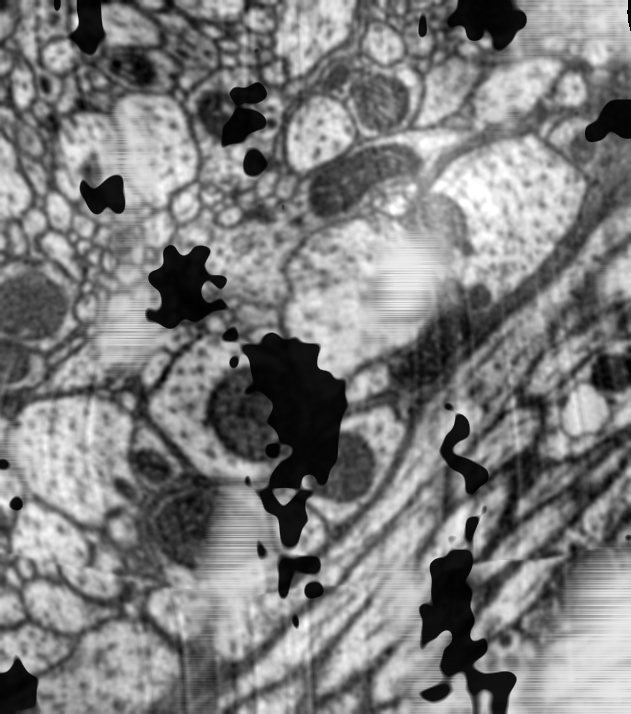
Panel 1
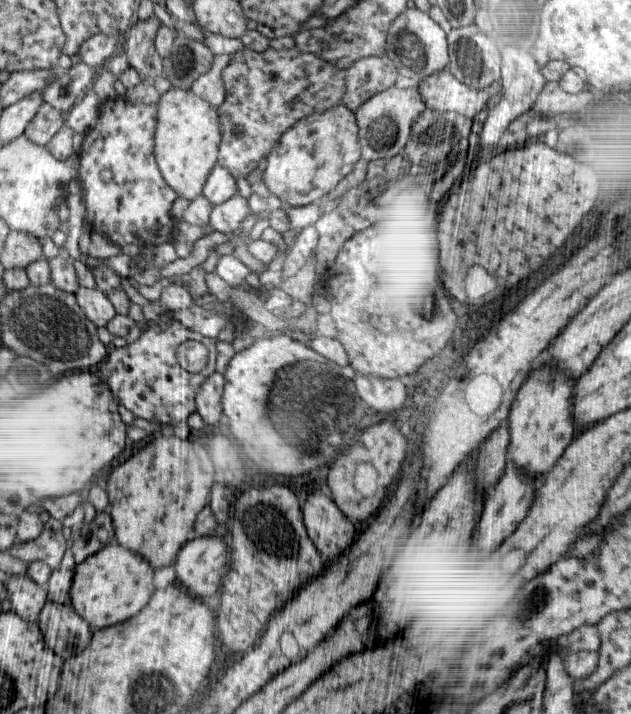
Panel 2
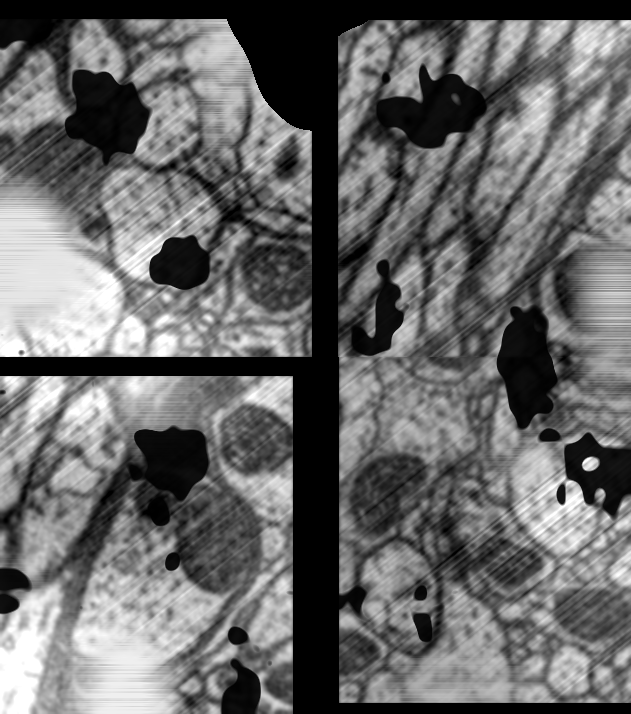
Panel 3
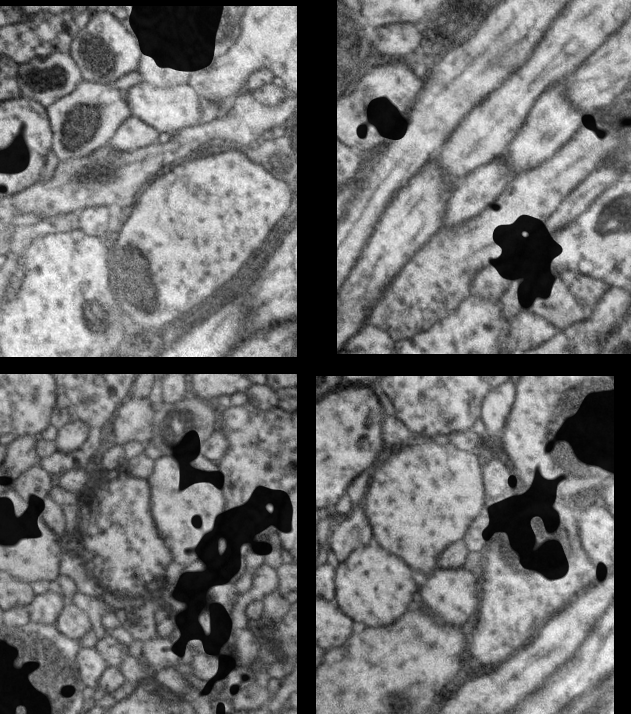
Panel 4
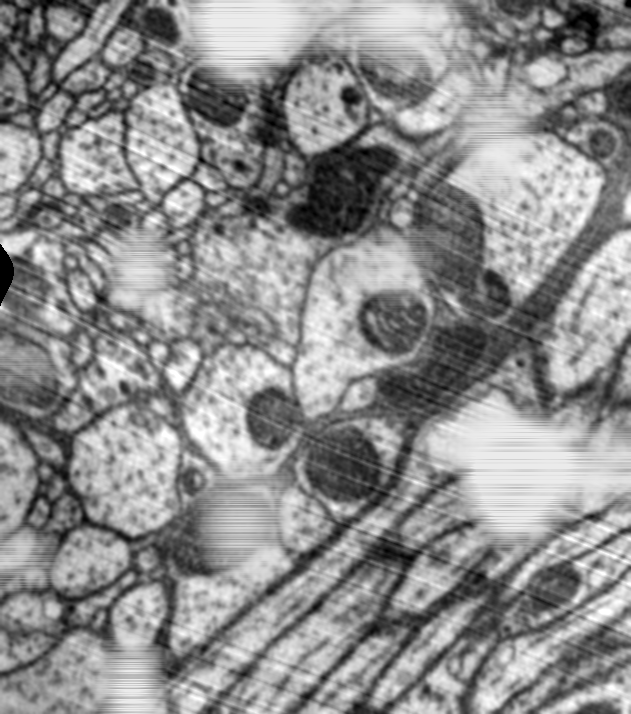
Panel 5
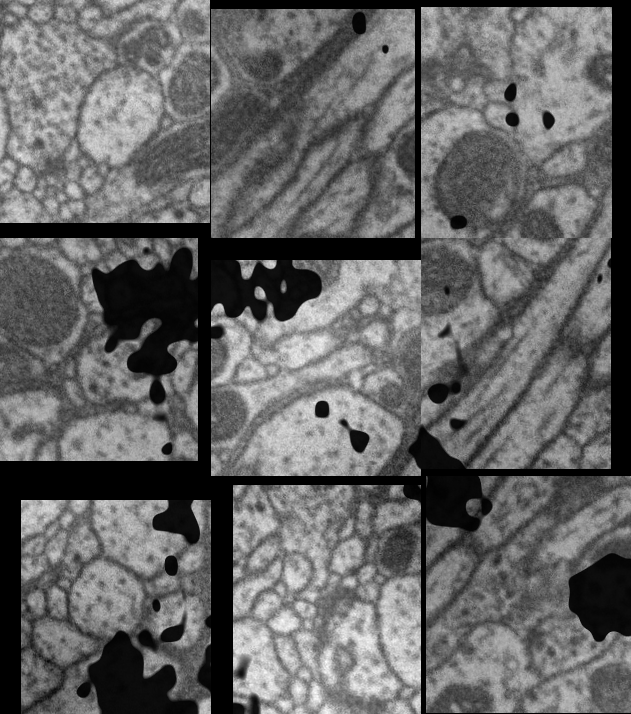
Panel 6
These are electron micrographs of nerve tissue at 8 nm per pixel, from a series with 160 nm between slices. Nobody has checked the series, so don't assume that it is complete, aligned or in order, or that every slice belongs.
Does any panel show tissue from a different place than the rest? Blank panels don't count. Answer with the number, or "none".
none

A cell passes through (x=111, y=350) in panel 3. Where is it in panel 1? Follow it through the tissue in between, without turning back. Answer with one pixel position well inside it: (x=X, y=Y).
(x=157, y=362)

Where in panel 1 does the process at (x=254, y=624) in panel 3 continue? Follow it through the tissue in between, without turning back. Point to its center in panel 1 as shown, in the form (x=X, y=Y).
(x=446, y=85)

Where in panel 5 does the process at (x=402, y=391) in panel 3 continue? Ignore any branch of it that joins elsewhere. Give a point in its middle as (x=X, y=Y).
(x=258, y=262)

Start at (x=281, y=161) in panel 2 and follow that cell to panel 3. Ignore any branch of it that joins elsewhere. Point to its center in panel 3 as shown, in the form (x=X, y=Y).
(x=398, y=590)

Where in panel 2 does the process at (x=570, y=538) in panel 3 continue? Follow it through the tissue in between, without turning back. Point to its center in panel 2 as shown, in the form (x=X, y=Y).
(x=187, y=133)

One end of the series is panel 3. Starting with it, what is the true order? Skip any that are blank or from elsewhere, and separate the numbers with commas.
3, 5, 1, 6, 4, 2

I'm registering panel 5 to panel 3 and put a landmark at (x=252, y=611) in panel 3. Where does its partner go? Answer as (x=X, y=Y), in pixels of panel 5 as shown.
(x=419, y=145)

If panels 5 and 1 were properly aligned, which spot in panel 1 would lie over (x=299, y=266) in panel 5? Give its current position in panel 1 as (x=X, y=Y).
(x=272, y=254)

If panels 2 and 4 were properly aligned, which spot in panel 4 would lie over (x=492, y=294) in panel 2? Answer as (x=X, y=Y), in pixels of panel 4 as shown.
(x=173, y=313)

